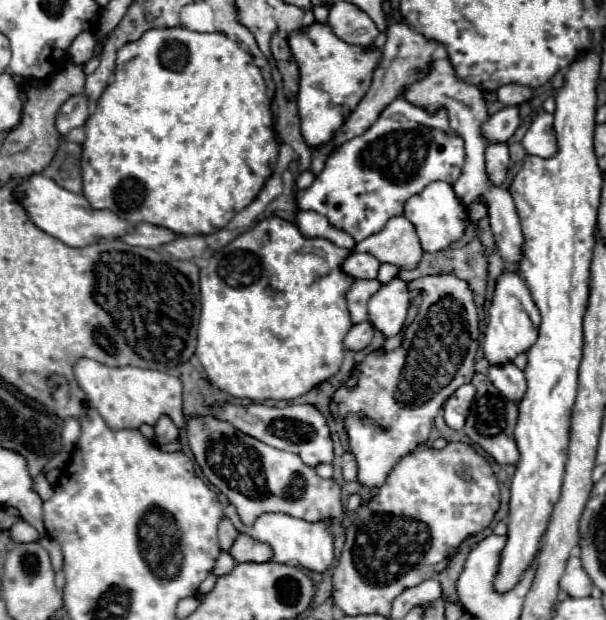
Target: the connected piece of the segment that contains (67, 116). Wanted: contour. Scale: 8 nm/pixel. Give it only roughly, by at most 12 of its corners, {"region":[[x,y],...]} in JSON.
{"region":[[72,96],[58,112],[56,130],[64,138],[84,126],[88,100]]}

